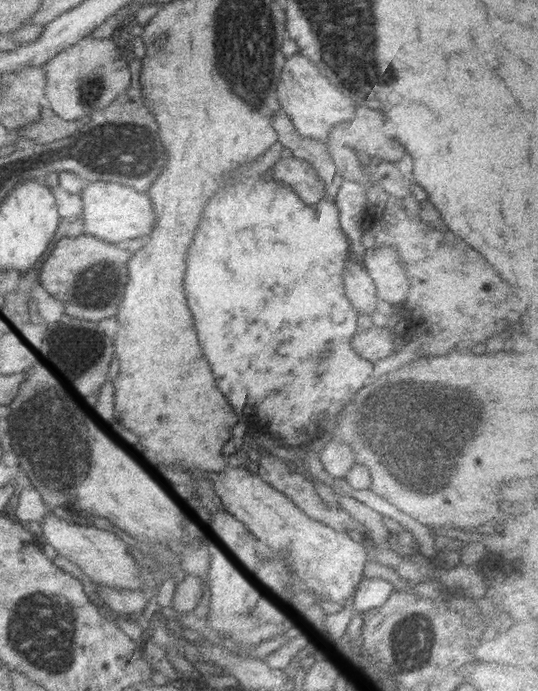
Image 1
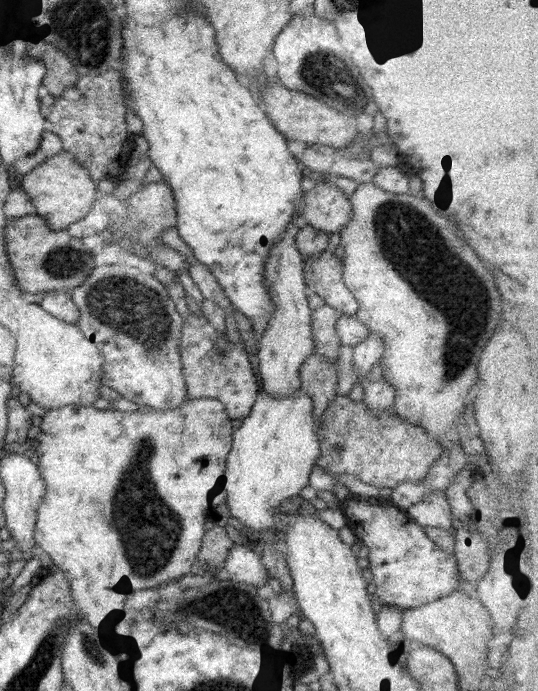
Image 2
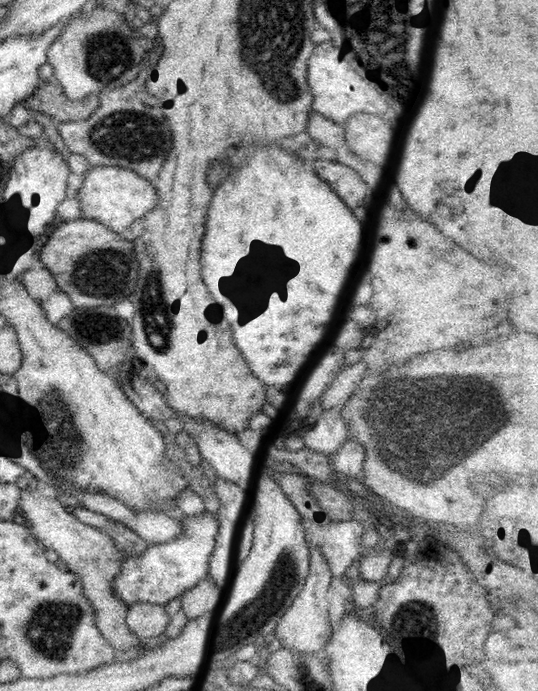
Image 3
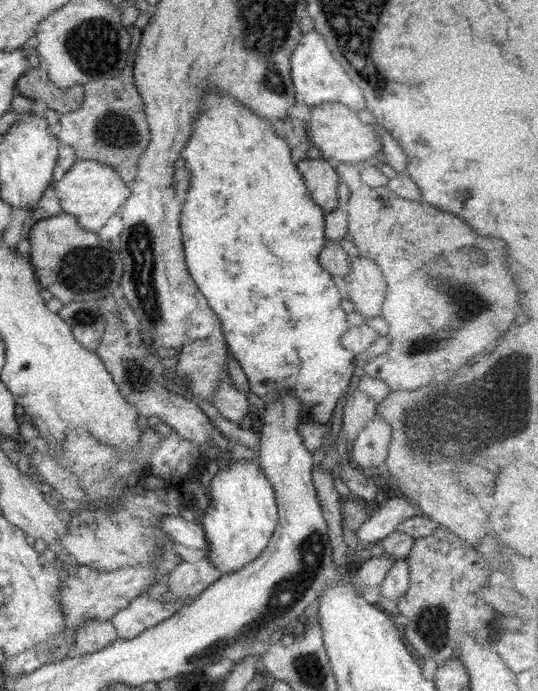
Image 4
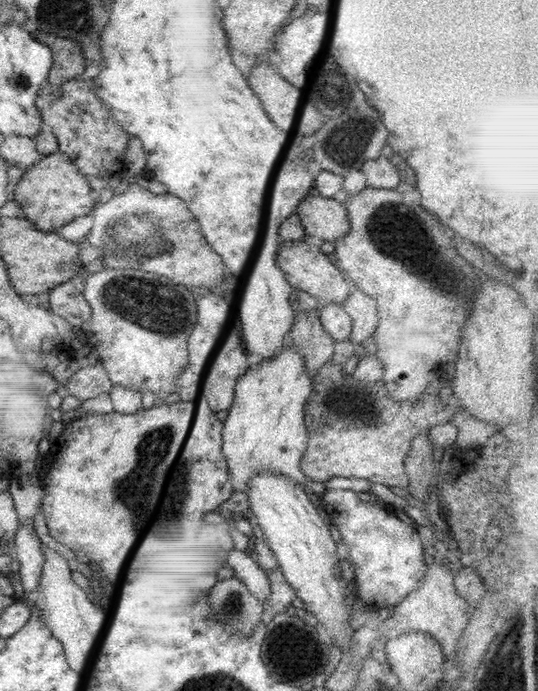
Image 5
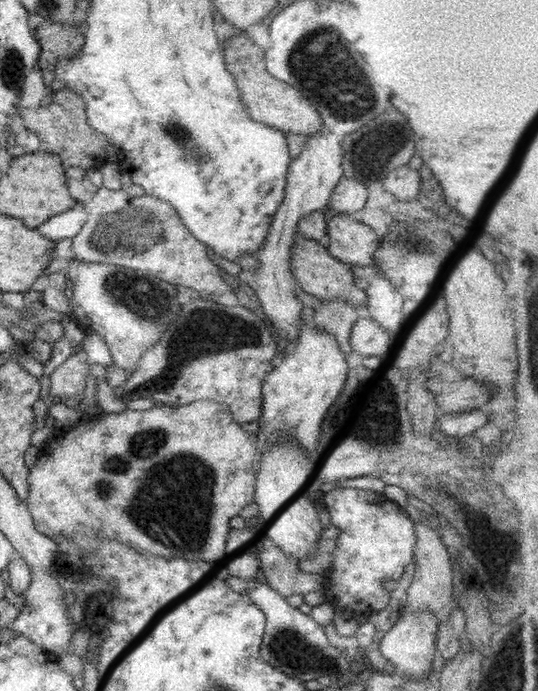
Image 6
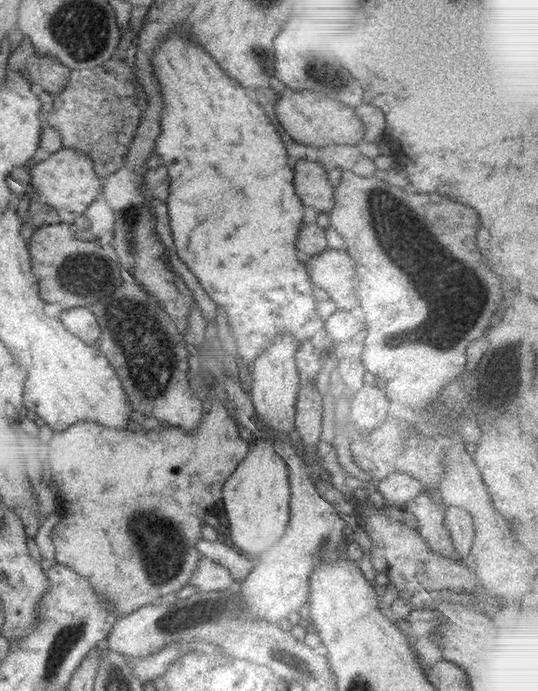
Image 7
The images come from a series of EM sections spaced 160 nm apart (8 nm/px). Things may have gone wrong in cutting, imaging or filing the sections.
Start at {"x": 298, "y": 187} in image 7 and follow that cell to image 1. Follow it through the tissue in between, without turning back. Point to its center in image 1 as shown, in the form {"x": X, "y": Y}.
{"x": 297, "y": 174}

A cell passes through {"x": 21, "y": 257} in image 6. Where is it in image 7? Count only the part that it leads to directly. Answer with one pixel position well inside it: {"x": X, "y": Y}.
{"x": 69, "y": 272}

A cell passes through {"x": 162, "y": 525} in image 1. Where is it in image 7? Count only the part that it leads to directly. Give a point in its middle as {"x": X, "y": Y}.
{"x": 66, "y": 383}

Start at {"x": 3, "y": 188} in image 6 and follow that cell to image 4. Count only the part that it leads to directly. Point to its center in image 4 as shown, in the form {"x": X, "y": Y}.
{"x": 92, "y": 193}

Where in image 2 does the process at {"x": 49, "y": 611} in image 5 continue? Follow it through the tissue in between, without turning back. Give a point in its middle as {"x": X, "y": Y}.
{"x": 90, "y": 667}

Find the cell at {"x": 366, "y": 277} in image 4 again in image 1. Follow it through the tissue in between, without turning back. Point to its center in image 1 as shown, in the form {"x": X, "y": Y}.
{"x": 383, "y": 265}

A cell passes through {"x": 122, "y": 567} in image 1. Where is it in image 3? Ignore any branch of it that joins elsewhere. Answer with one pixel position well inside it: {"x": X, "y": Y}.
{"x": 88, "y": 552}

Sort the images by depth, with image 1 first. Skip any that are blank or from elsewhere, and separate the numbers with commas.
1, 3, 4, 7, 2, 5, 6

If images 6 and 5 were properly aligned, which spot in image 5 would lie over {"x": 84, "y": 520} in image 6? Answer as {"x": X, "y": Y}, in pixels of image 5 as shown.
{"x": 93, "y": 521}

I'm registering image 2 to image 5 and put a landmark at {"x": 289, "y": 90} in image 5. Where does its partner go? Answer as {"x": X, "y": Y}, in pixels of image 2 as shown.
{"x": 274, "y": 84}

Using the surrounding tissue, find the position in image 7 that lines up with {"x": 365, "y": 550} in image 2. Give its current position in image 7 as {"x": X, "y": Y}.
{"x": 374, "y": 559}

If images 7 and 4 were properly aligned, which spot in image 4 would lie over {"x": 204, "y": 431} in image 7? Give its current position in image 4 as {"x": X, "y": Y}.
{"x": 195, "y": 422}

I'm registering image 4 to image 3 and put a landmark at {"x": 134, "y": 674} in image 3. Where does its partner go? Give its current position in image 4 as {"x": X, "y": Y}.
{"x": 118, "y": 669}

